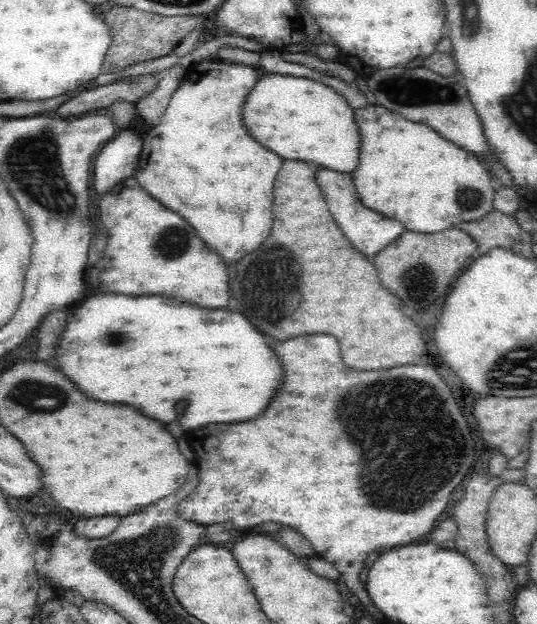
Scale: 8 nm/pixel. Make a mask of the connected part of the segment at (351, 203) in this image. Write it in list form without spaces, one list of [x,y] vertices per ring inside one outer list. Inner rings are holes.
[[[317,168],[317,184],[321,186],[329,210],[333,212],[333,218],[337,220],[339,228],[343,230],[343,234],[353,242],[353,246],[366,254],[367,256],[375,255],[379,250],[383,250],[385,246],[397,239],[397,236],[403,234],[403,224],[399,224],[397,220],[391,220],[379,212],[371,212],[369,208],[365,208],[359,200],[359,194],[355,190],[353,178],[351,174],[339,174],[339,172],[331,172],[327,168]]]

